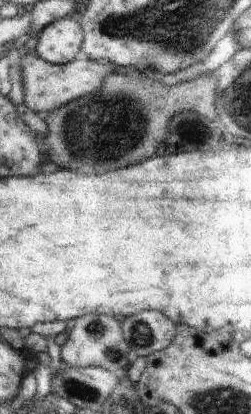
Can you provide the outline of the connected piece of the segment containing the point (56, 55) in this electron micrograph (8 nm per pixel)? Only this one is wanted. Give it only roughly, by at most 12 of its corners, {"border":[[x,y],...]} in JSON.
{"border":[[74,16],[37,34],[36,55],[48,63],[71,62],[82,47]]}

